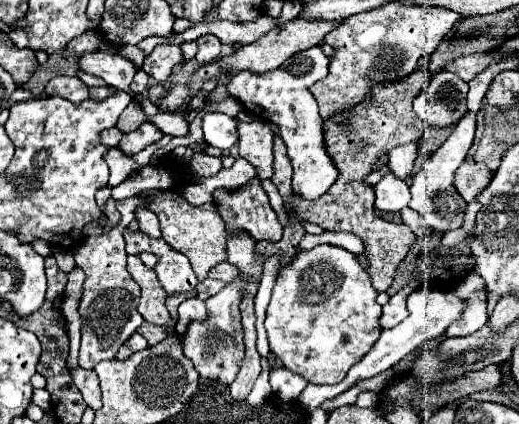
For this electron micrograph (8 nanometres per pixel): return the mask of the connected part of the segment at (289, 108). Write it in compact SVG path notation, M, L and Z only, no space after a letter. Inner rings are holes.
M314 46L306 52L298 52L282 64L282 68L252 74L252 72L238 72L226 84L230 96L234 96L242 106L252 114L278 126L278 134L286 144L294 176L292 176L292 192L302 196L304 200L318 200L322 194L330 190L334 180L338 178L338 168L330 162L330 154L326 152L324 144L324 120L318 114L318 104L310 94L310 86L328 74L328 58L324 56L320 46Z

